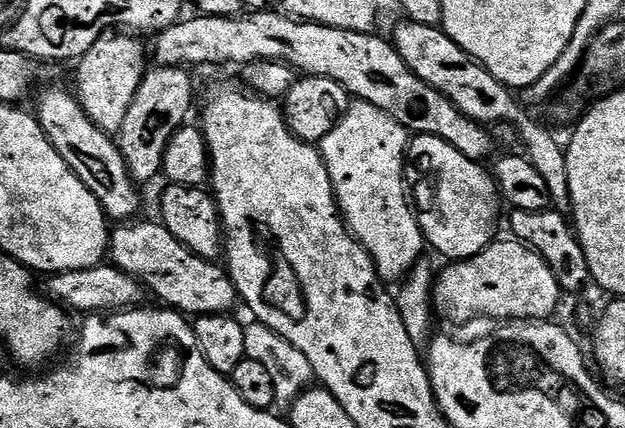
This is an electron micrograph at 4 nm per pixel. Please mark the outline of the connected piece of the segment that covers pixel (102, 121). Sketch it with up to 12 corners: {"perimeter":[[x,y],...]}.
{"perimeter":[[105,34],[76,68],[74,95],[119,133],[146,73],[143,39]]}

